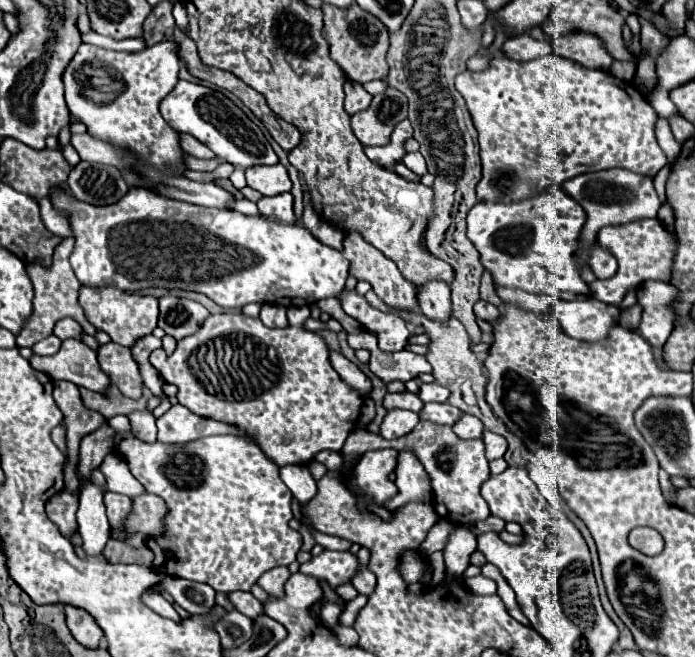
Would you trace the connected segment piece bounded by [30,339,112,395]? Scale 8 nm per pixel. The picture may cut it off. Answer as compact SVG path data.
M66 339L56 355L32 355L30 365L52 379L64 379L102 395L108 393L108 387L112 385L112 381L100 369L96 351L92 351L86 343L78 343L76 339Z

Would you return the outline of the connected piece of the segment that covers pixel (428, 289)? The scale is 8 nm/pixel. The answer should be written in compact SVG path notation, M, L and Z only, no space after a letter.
M428 281L416 291L420 311L430 319L448 319L450 311L450 287L444 281Z

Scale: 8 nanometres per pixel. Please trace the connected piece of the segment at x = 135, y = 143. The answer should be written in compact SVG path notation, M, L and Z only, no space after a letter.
M162 41L154 47L146 47L136 53L122 53L122 51L110 51L100 49L94 45L80 45L72 61L68 63L64 71L64 93L66 93L66 105L72 115L76 115L82 123L86 123L88 131L94 137L100 137L104 141L110 141L114 145L126 145L128 149L136 151L136 155L146 161L152 167L158 167L160 171L172 167L182 169L182 149L178 145L176 131L170 129L170 125L162 119L158 105L160 101L174 89L178 83L178 69L180 61L176 55L176 41Z

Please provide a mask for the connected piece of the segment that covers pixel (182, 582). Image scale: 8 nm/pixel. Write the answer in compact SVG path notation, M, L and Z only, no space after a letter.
M164 577L156 583L156 589L162 593L170 593L174 601L192 615L206 615L206 609L212 609L214 603L214 589L204 583L190 583L188 579L178 577Z

